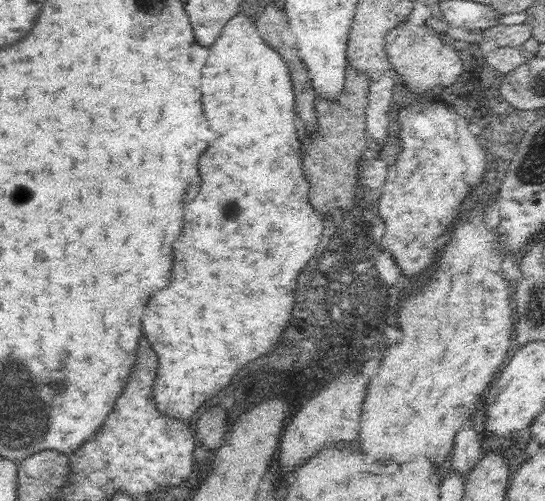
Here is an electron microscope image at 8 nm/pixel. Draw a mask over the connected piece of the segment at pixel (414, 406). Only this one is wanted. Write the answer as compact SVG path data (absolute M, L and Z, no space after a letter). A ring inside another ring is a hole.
M477 203L473 207L471 217L467 219L459 219L459 225L455 227L455 233L451 233L451 241L445 245L443 253L441 253L441 259L436 261L437 265L433 267L435 275L431 277L431 281L423 287L421 293L415 293L415 297L411 297L411 291L409 295L401 295L401 309L399 309L399 317L394 315L393 324L401 331L400 335L403 335L403 341L392 344L385 352L385 358L380 361L379 372L367 383L365 401L363 402L363 413L361 413L361 449L365 455L369 457L377 457L381 461L385 461L387 465L391 463L401 463L409 459L409 455L413 453L415 457L425 457L429 463L441 463L445 461L449 455L451 455L451 449L453 449L453 443L455 443L455 435L457 431L463 427L463 421L467 421L473 413L475 413L475 405L479 399L479 394L483 393L490 383L493 382L493 375L503 366L503 361L507 357L507 351L511 347L511 335L513 336L513 329L515 324L515 313L509 307L509 297L511 295L511 289L505 280L502 272L501 262L505 258L502 253L502 245L498 241L498 233L496 228L487 228L486 209L489 205Z

